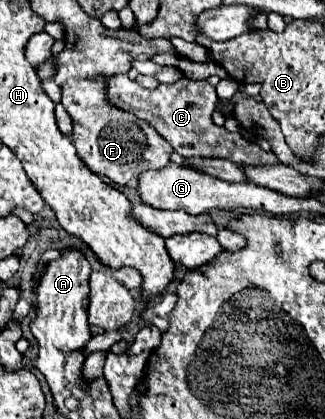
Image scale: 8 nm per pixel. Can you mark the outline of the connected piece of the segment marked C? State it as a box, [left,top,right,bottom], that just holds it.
[105,74,279,166]

